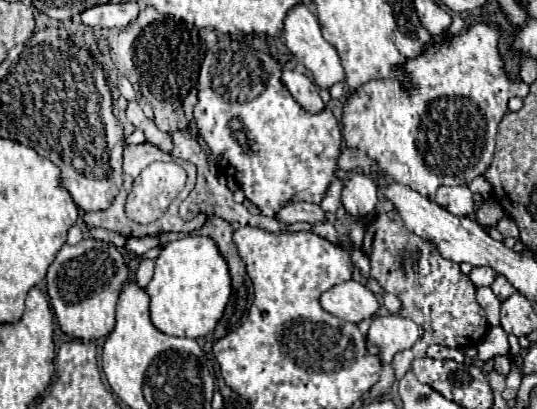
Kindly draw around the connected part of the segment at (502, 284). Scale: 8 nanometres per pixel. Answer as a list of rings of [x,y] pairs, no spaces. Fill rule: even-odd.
[[[502,275],[496,277],[496,281],[492,283],[490,289],[494,291],[494,295],[496,295],[500,301],[506,301],[506,299],[514,293],[514,287],[510,287],[510,281],[508,281],[506,277],[502,277]]]

